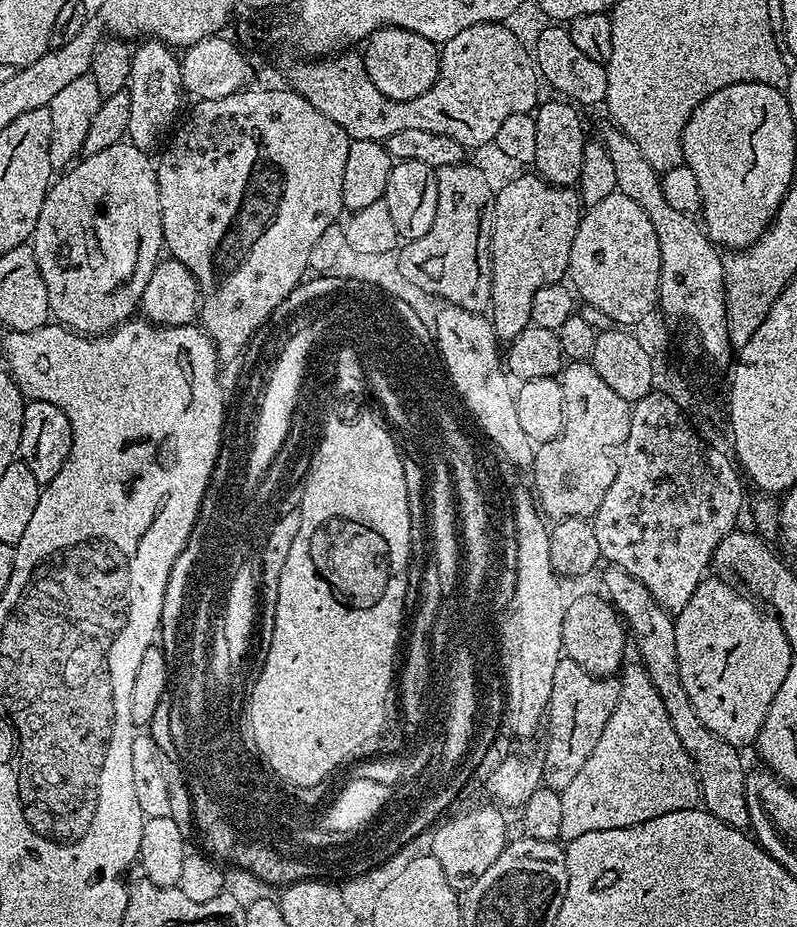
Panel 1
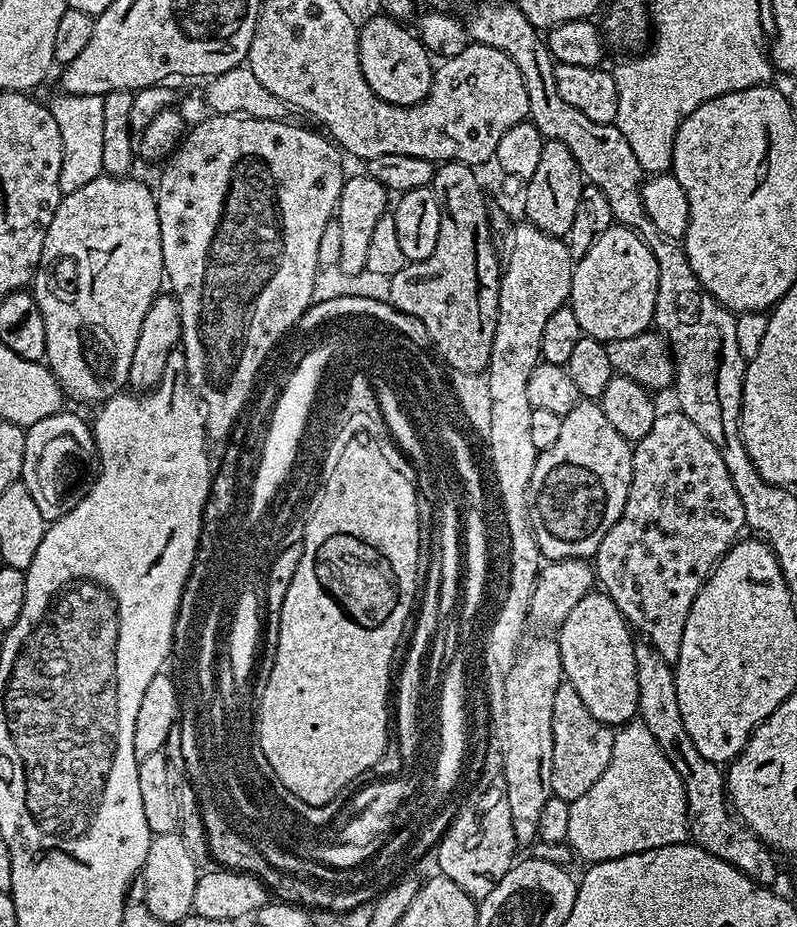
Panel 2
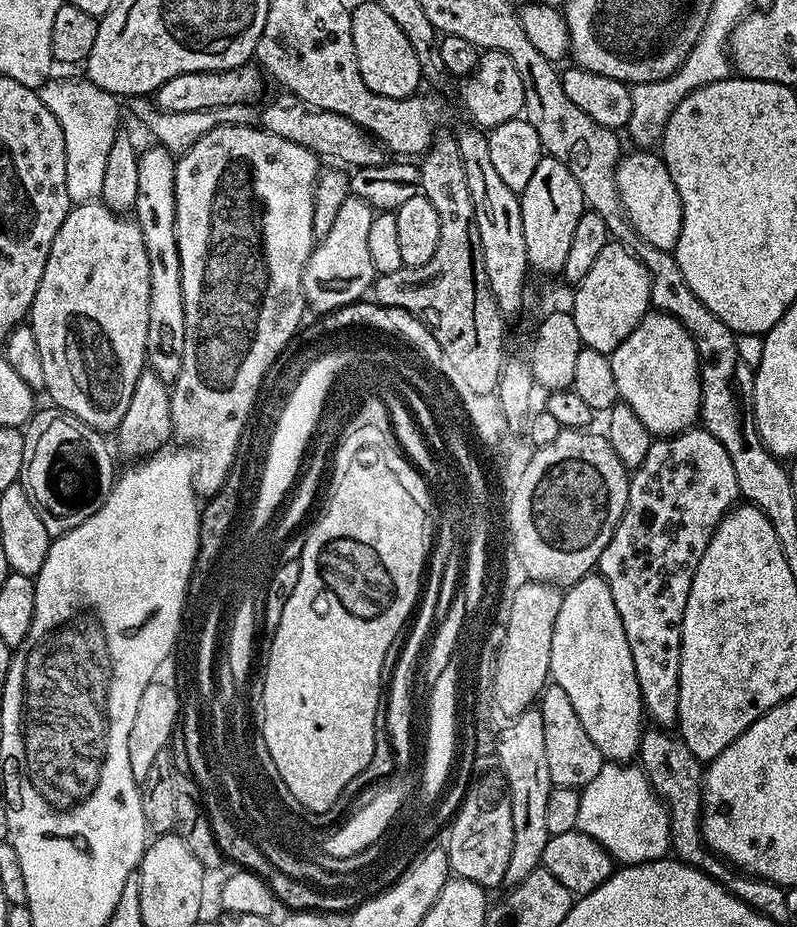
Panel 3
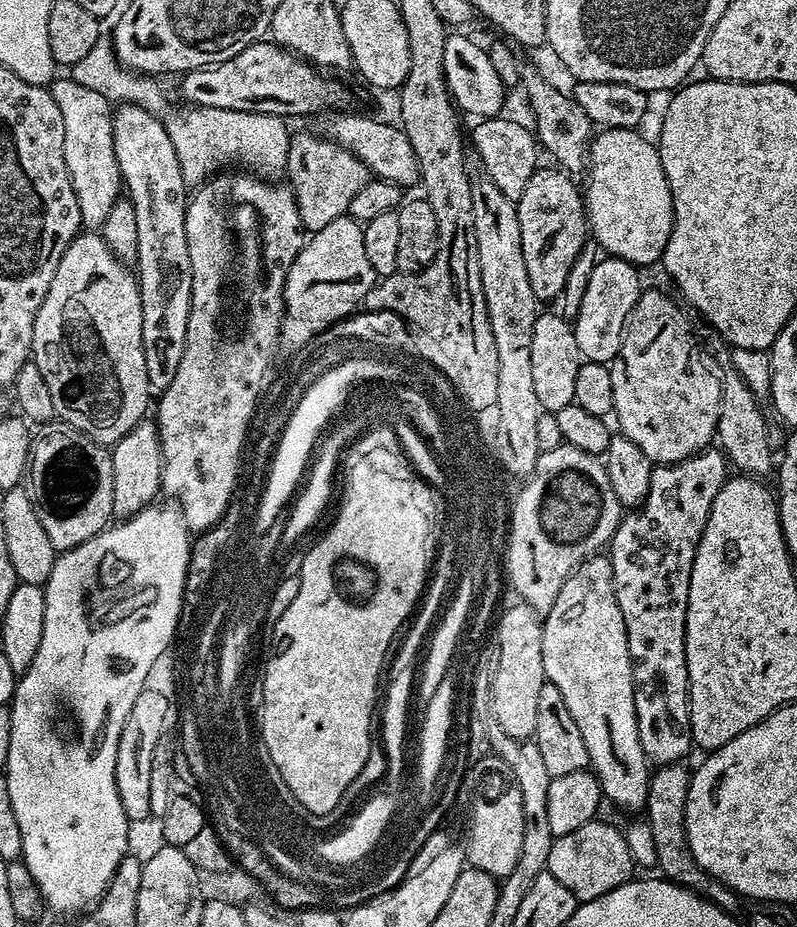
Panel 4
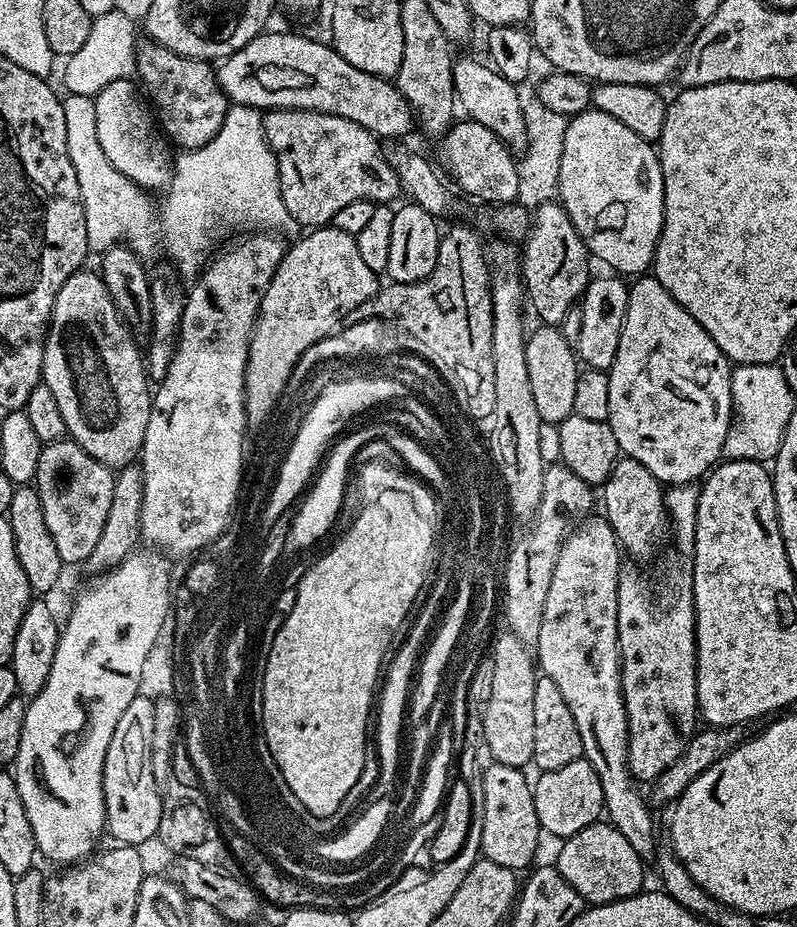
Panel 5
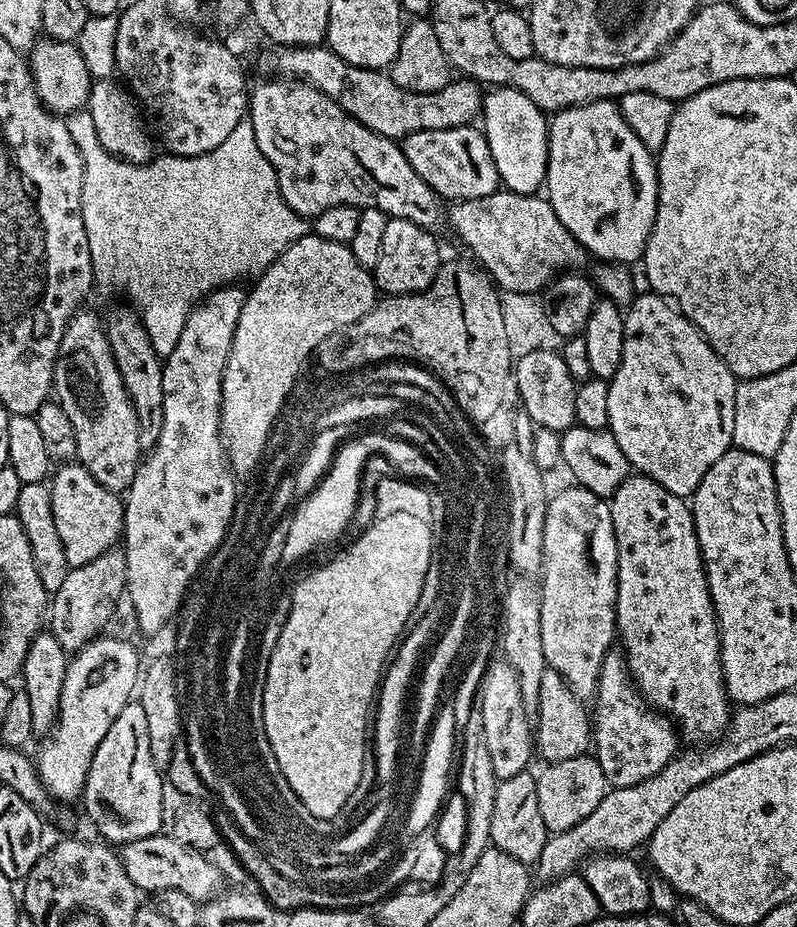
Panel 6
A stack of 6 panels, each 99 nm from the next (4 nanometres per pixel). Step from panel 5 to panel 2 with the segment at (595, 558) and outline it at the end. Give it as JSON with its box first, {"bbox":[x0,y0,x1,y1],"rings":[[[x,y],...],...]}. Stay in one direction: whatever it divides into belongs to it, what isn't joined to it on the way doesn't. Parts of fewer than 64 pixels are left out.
{"bbox":[558,590,640,726],"rings":[[[593,590],[566,614],[558,629],[558,643],[560,646],[560,666],[562,676],[567,683],[578,690],[578,698],[586,702],[586,710],[598,718],[598,722],[609,726],[623,726],[637,715],[640,703],[638,702],[638,670],[634,662],[633,629],[624,621],[624,615],[614,606],[614,602],[603,590]]]}

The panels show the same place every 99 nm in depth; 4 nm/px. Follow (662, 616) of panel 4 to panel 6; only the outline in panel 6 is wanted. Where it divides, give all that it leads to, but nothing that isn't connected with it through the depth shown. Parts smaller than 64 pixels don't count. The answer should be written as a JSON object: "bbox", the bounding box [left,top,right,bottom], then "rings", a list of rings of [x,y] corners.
{"bbox":[590,650,678,788],"rings":[[[609,650],[602,662],[602,670],[598,676],[598,686],[594,697],[594,705],[590,712],[592,722],[592,742],[598,766],[602,766],[602,774],[608,779],[612,788],[638,786],[638,782],[646,782],[662,766],[670,763],[678,751],[678,732],[673,721],[667,715],[653,710],[636,688],[636,682],[628,673],[628,662],[625,653],[620,650]]]}

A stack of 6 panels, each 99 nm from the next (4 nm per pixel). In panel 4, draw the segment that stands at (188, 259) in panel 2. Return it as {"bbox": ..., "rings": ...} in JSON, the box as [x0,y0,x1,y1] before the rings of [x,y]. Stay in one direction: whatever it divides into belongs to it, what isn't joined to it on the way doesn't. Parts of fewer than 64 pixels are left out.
{"bbox":[154,170,306,534],"rings":[[[221,170],[191,193],[185,210],[186,244],[193,266],[185,353],[174,380],[159,393],[160,405],[155,405],[154,419],[164,463],[160,486],[165,493],[176,496],[175,503],[192,534],[215,527],[232,501],[240,479],[248,427],[266,384],[264,375],[280,344],[286,274],[306,239],[291,187],[284,182],[267,184],[264,180],[267,179],[244,170]]]}

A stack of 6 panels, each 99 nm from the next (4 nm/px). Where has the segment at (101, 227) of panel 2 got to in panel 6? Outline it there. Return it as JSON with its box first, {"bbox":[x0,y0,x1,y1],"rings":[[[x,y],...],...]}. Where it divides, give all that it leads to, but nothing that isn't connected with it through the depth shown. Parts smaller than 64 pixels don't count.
{"bbox":[52,310,142,493],"rings":[[[81,310],[62,334],[52,375],[55,399],[74,425],[76,460],[106,490],[127,493],[142,463],[138,418],[116,365],[105,325],[92,312]]]}

